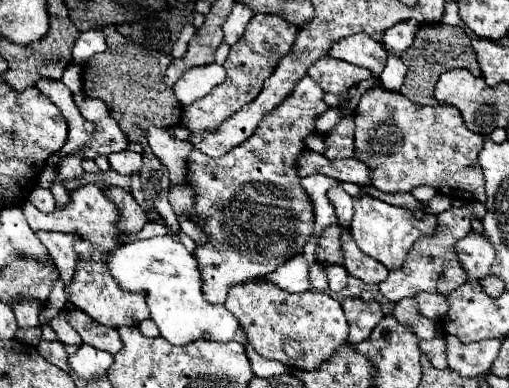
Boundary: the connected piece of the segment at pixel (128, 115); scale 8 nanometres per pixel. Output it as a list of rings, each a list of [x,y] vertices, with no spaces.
[[[114,26],[104,28],[106,36],[106,52],[92,56],[84,66],[84,94],[90,98],[100,98],[108,104],[114,120],[122,128],[122,132],[144,148],[144,166],[140,170],[142,178],[152,178],[156,170],[162,168],[162,162],[152,154],[146,130],[150,126],[166,128],[170,124],[178,124],[182,120],[182,106],[178,104],[172,88],[164,84],[164,72],[172,62],[172,56],[160,54],[148,48],[142,48],[130,40],[126,40]]]

